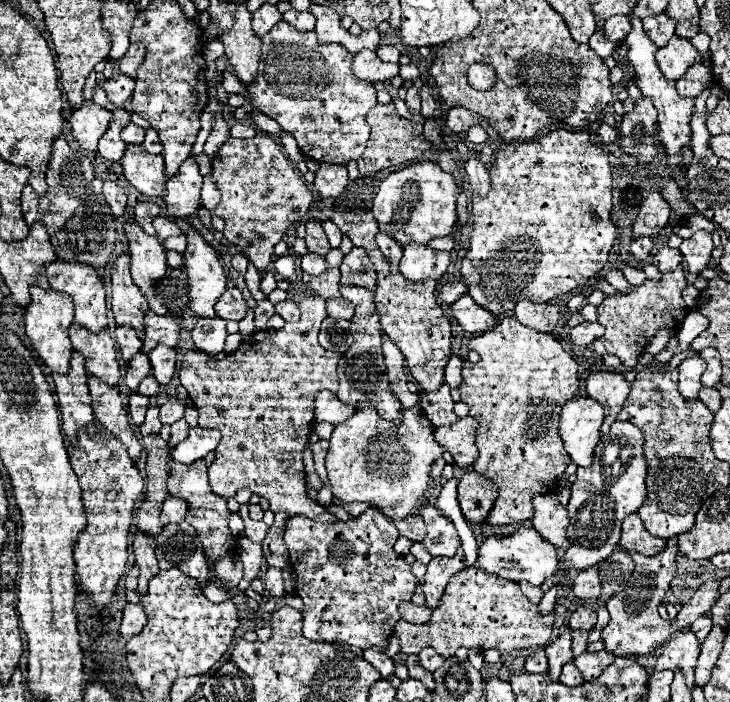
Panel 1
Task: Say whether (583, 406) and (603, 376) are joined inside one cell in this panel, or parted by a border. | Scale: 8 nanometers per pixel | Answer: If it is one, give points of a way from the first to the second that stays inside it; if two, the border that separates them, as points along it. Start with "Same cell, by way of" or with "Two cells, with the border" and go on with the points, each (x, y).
Two cells, with the border (588, 396), (592, 397), (592, 399), (595, 399), (598, 403), (601, 403), (605, 411), (604, 422), (602, 423), (600, 429), (601, 436)

